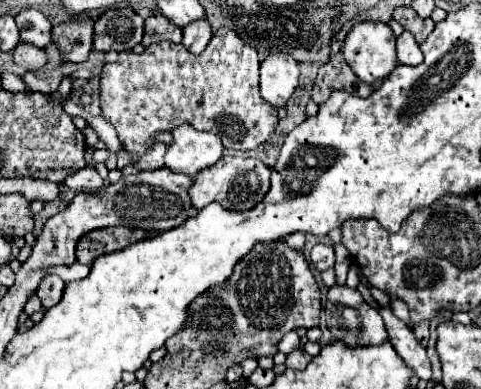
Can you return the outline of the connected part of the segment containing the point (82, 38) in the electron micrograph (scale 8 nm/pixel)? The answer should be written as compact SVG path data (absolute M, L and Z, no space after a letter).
M68 21L54 27L54 45L72 63L84 63L92 51L92 21Z

